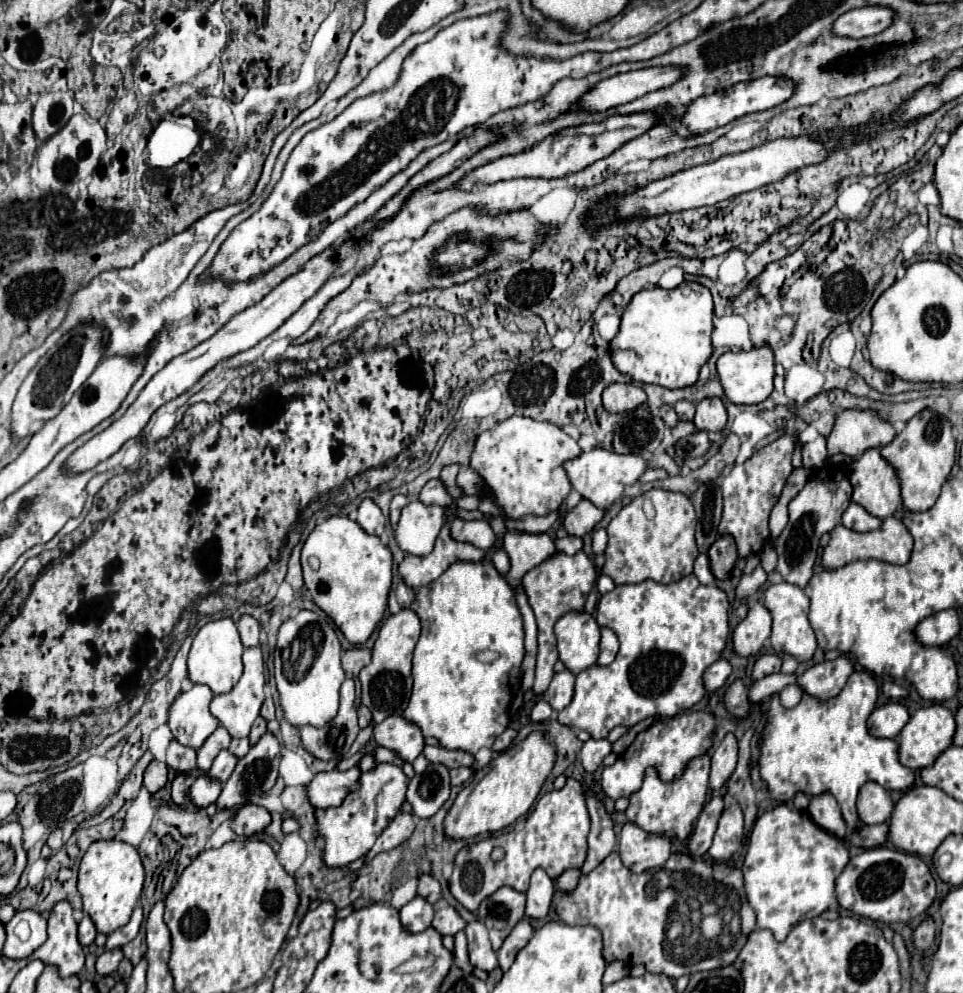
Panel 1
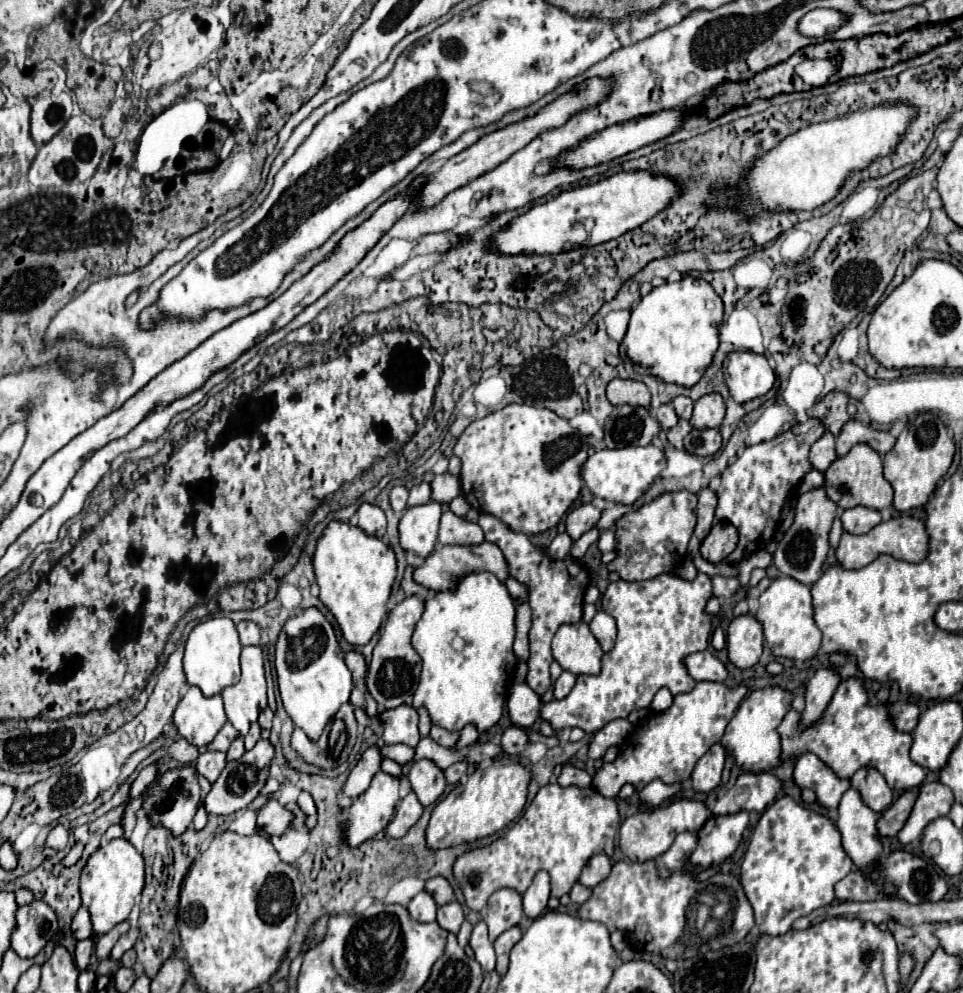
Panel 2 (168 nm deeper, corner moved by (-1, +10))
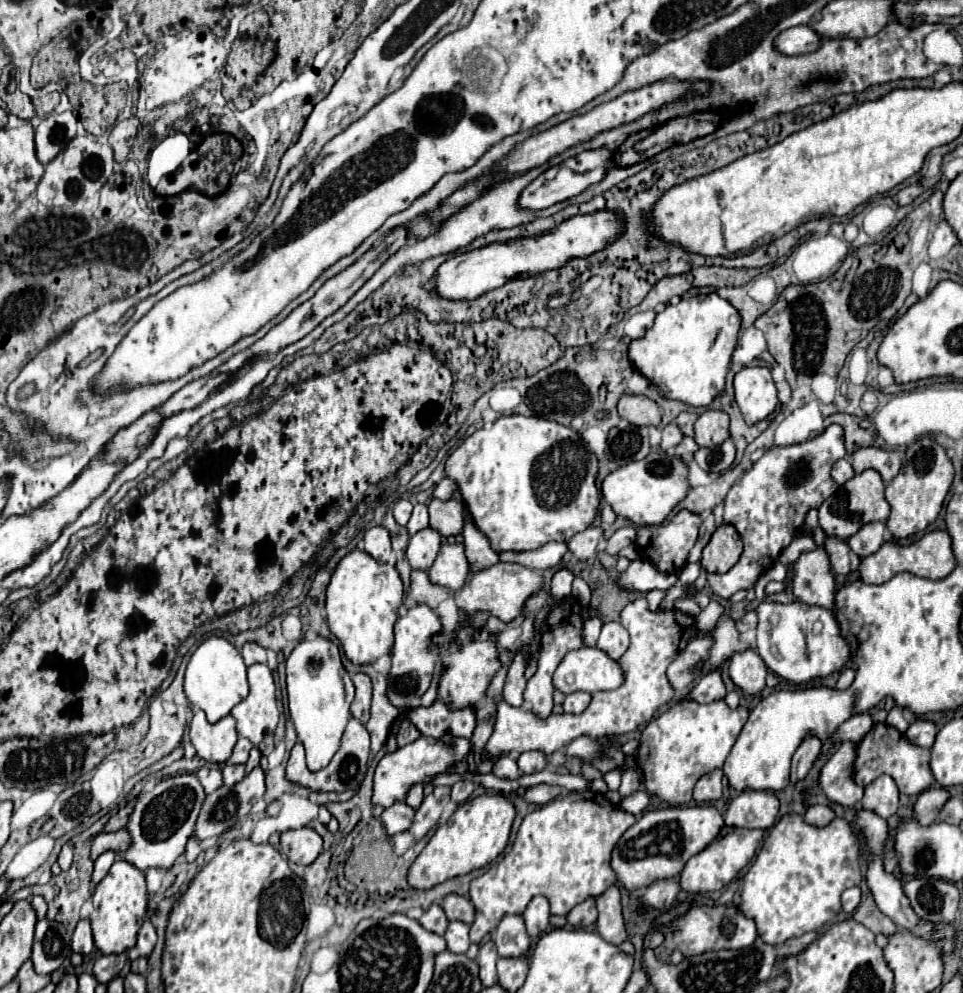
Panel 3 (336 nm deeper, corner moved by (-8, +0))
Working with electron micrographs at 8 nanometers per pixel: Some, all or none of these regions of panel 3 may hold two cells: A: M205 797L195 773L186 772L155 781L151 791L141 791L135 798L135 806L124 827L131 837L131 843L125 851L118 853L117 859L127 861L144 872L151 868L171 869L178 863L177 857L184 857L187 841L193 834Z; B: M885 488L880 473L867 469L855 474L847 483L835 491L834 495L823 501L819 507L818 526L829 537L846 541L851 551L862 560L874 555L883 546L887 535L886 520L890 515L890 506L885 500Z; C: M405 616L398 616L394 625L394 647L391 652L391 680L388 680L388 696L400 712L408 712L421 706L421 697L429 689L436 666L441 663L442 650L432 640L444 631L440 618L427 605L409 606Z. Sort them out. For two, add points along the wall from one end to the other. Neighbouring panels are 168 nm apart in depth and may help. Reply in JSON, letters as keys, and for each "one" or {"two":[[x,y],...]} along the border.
{"A":"one","B":{"two":[[885,522],[871,521],[863,524],[846,542]]},"C":"one"}

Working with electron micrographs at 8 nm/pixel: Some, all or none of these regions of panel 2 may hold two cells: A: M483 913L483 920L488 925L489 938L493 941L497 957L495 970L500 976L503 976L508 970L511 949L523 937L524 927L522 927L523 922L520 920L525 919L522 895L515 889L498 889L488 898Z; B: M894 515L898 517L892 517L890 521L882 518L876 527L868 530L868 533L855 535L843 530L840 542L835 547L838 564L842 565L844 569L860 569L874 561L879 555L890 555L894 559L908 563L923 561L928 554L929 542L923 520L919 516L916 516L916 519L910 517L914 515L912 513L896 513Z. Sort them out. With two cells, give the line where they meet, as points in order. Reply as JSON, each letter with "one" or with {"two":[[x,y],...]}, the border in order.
{"A":{"two":[[521,925],[514,924],[510,926],[493,942]]},"B":"one"}

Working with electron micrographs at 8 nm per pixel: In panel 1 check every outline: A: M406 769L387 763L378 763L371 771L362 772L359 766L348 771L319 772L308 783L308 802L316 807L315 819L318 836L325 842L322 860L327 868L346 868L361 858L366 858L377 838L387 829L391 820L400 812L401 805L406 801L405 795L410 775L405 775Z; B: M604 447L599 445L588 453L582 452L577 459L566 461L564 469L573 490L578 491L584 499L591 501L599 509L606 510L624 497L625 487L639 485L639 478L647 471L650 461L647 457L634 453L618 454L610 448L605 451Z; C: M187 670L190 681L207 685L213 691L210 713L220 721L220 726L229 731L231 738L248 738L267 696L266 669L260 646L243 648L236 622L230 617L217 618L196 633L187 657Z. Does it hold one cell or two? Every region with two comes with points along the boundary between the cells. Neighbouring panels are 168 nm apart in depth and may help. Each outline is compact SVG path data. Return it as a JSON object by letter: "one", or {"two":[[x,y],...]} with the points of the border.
{"A":{"two":[[362,772],[359,775],[359,786],[341,803],[337,806],[316,808]]},"B":"one","C":{"two":[[244,648],[241,654],[243,668],[238,681],[227,692],[214,695]]}}

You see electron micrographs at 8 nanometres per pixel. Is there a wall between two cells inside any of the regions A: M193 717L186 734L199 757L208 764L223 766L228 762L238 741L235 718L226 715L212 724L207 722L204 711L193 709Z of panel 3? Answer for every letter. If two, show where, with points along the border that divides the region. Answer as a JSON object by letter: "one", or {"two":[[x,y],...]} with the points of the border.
{"A":"one"}

